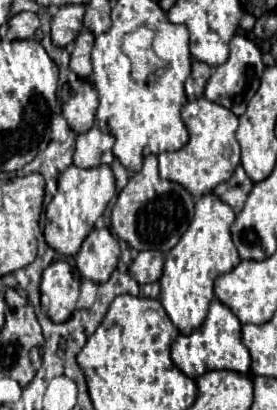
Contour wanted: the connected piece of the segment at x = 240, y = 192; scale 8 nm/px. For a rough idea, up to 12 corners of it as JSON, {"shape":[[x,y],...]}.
{"shape":[[238,166],[214,194],[240,212],[254,182]]}

